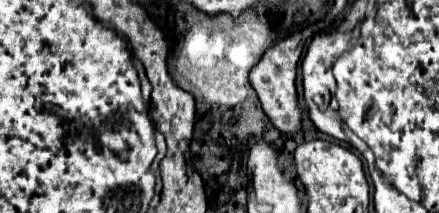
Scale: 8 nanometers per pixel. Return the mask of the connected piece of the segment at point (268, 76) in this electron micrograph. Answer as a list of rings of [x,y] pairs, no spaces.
[[[304,32],[288,36],[286,40],[268,48],[264,58],[250,72],[250,82],[252,82],[252,88],[256,90],[256,94],[262,102],[262,110],[270,118],[272,126],[278,132],[282,132],[284,136],[294,136],[302,130],[302,110],[298,106],[298,96],[294,90],[294,78],[296,78],[296,60],[300,60],[304,44],[306,44]]]

